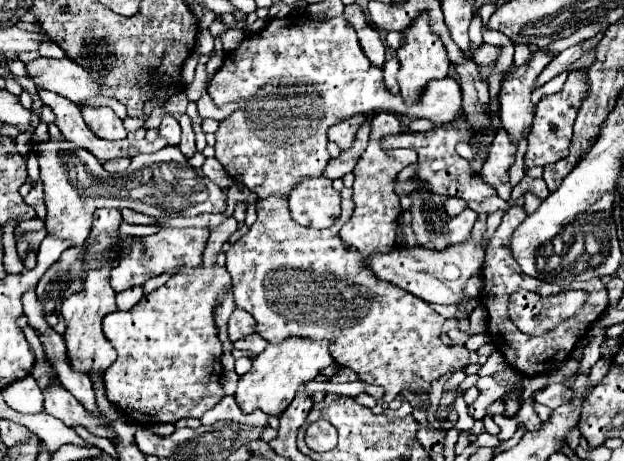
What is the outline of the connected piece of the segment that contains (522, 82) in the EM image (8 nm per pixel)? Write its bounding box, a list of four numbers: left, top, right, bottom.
[501,48,555,142]

